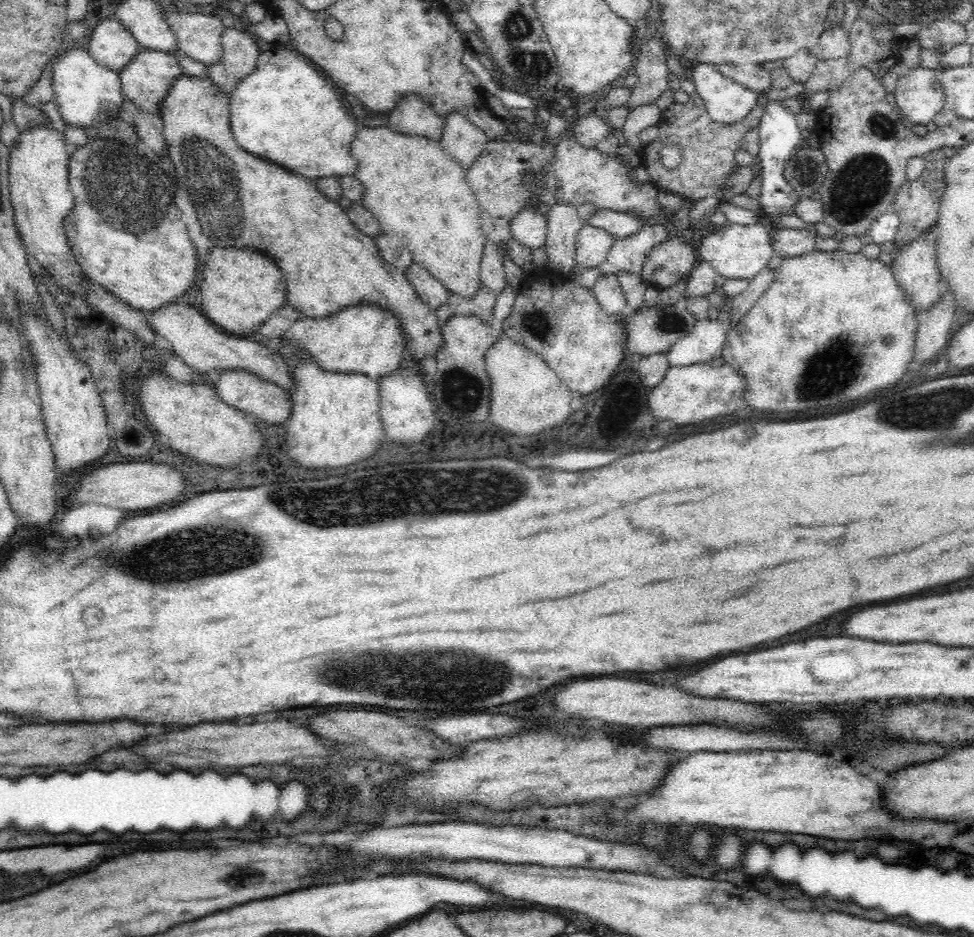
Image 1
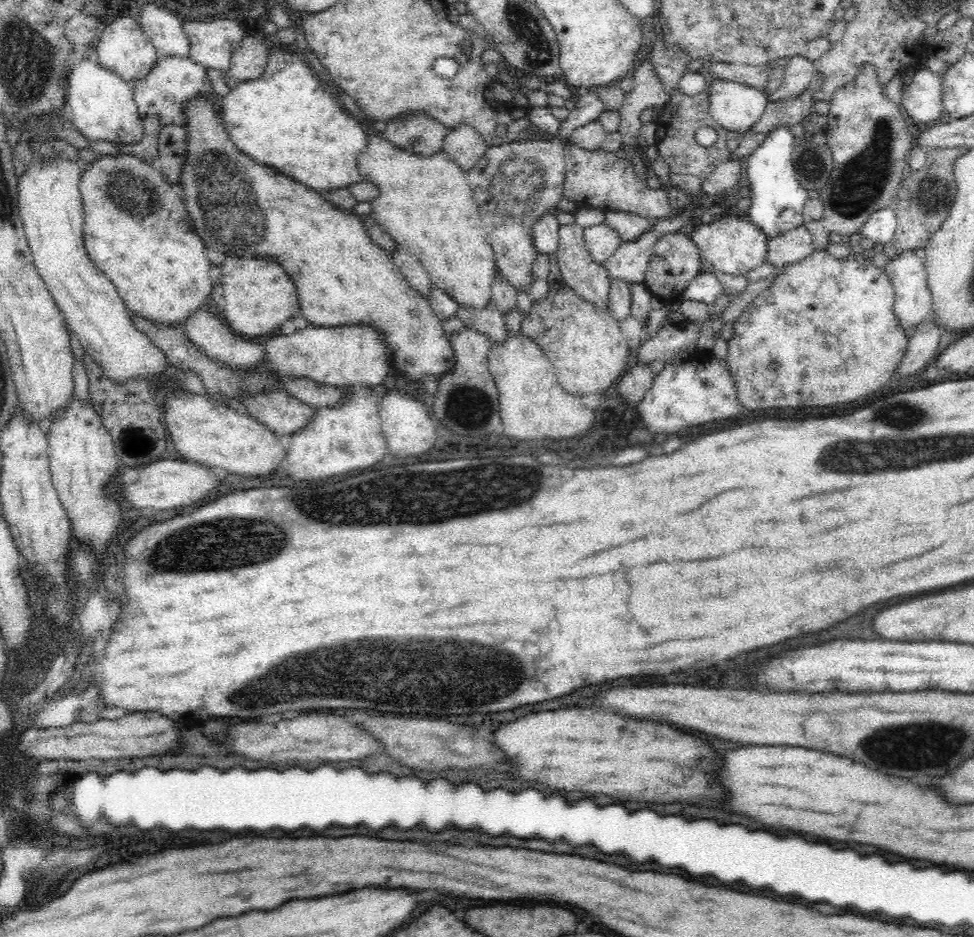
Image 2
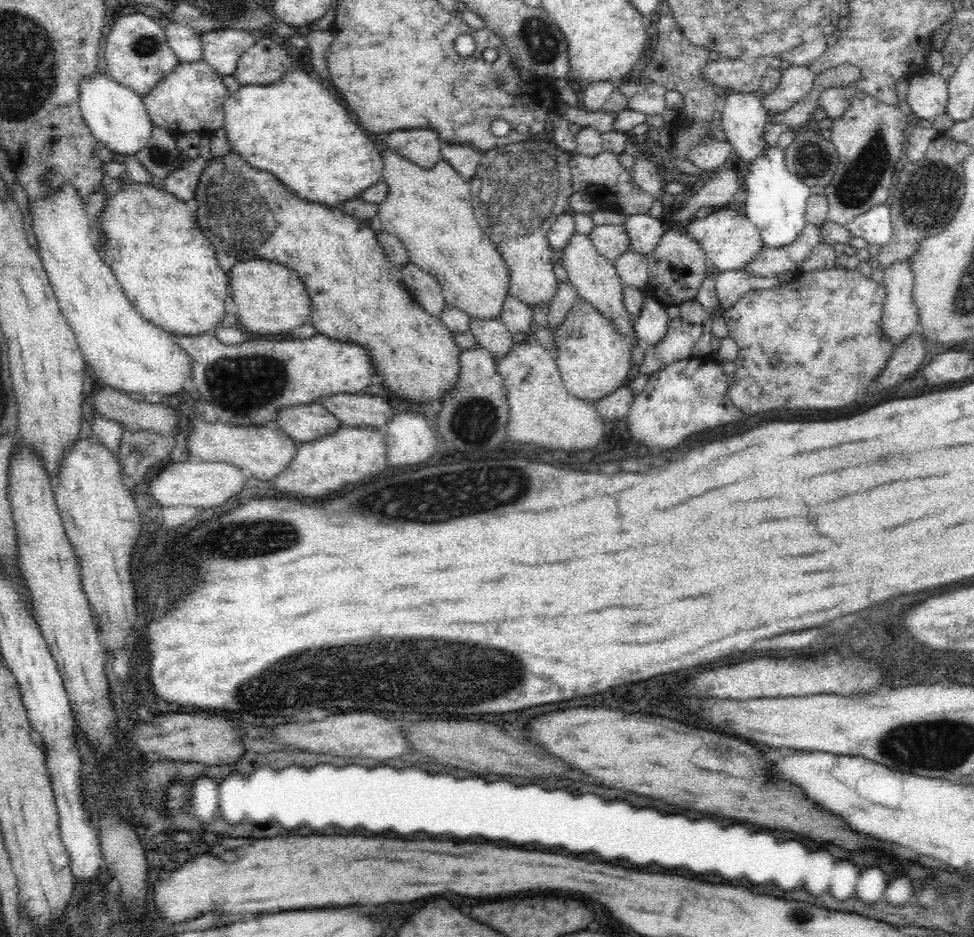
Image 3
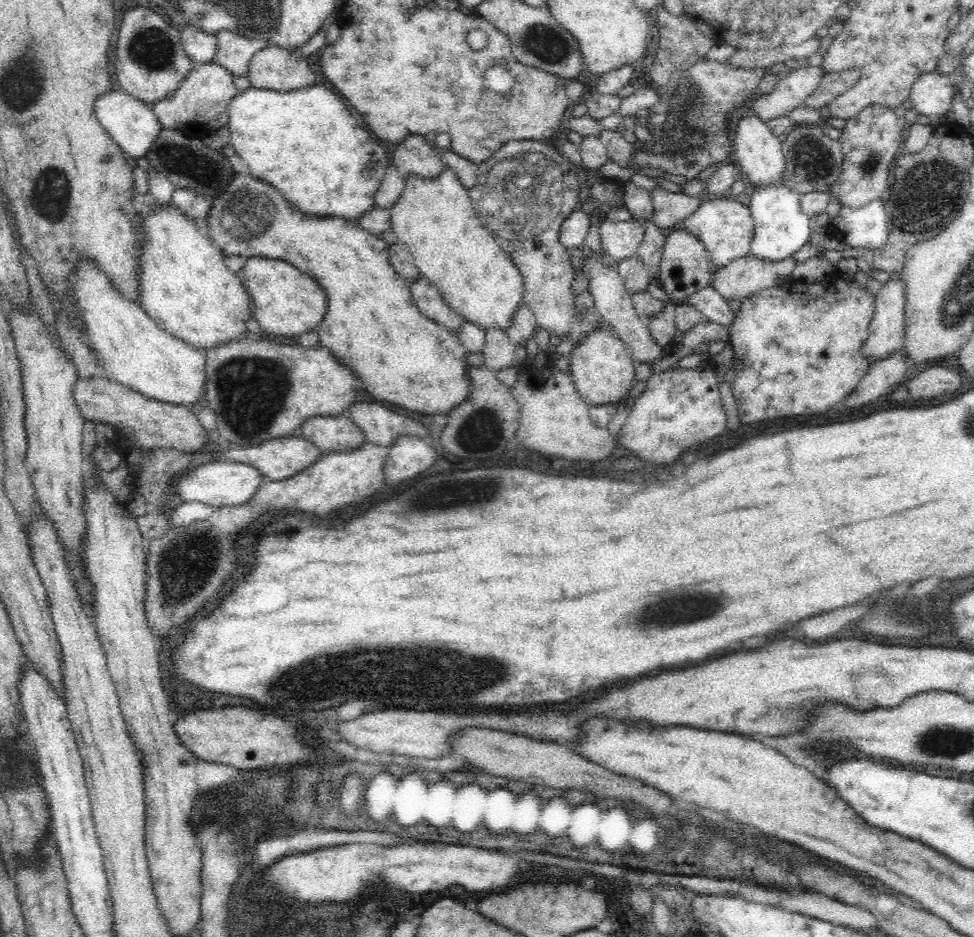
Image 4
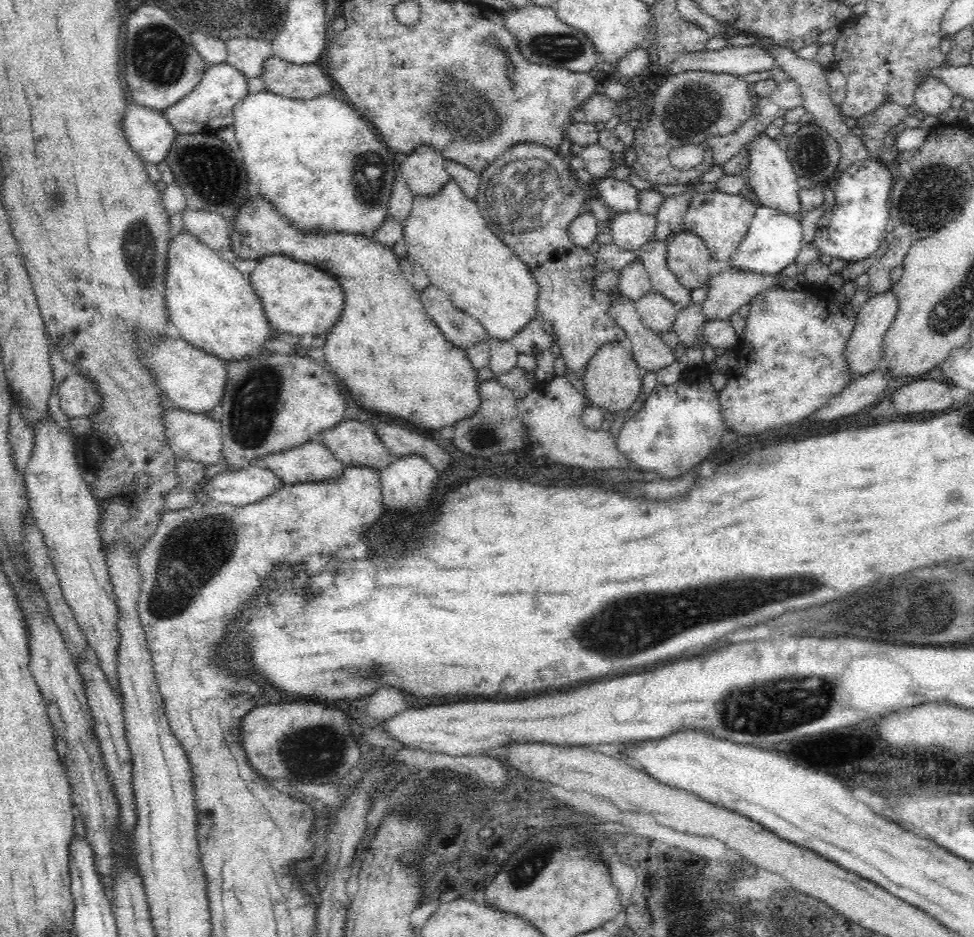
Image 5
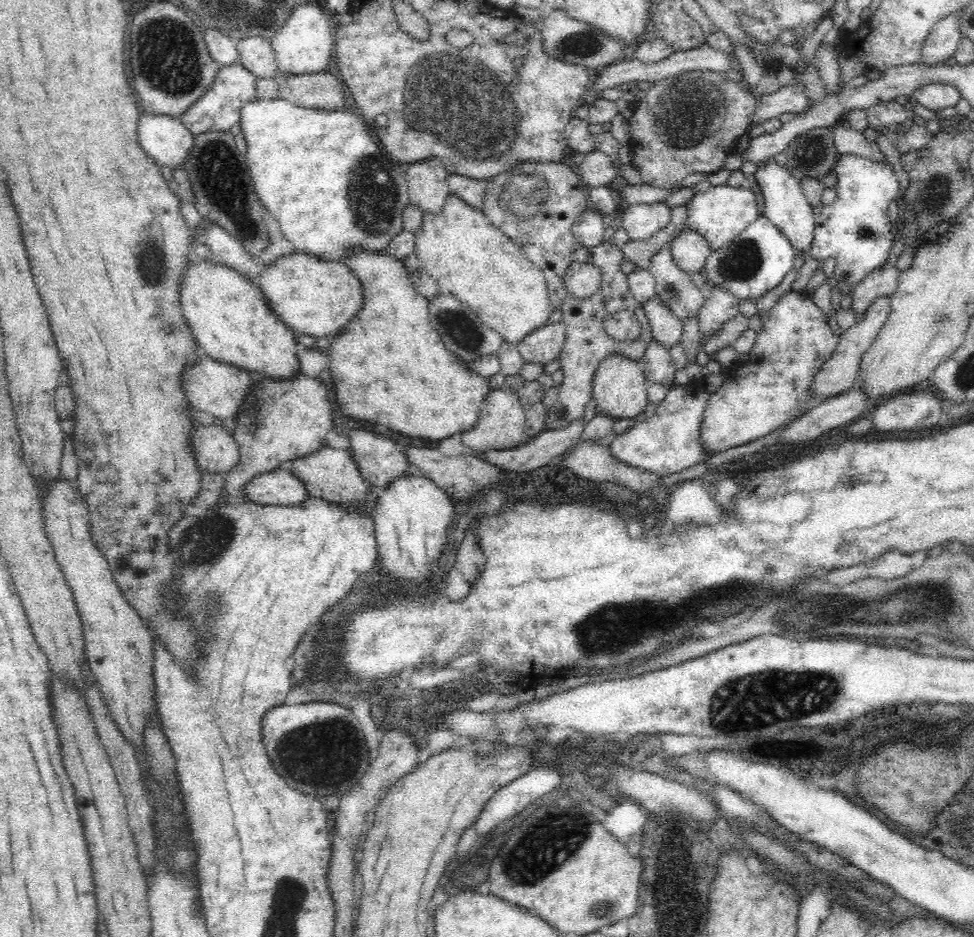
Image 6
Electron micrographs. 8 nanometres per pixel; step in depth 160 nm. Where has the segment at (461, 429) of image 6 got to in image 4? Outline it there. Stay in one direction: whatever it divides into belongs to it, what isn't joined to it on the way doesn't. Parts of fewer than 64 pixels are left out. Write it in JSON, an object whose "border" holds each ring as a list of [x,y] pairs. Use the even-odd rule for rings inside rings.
{"border":[[[235,173],[229,189],[212,198],[206,218],[209,239],[225,256],[262,257],[286,261],[316,280],[328,296],[328,308],[317,326],[319,342],[347,364],[364,382],[366,392],[385,404],[422,412],[447,415],[468,398],[470,379],[460,339],[447,326],[424,316],[414,303],[409,283],[391,265],[386,241],[355,222],[340,217],[300,214],[268,182],[251,174]]]}

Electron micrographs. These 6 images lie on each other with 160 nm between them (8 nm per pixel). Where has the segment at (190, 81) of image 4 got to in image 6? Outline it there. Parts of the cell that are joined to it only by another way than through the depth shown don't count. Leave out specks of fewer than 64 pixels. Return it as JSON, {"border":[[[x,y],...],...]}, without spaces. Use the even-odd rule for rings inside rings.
{"border":[[[240,62],[220,67],[208,90],[196,98],[196,102],[186,112],[182,112],[178,120],[182,121],[193,135],[208,131],[230,131],[230,128],[240,120],[240,106],[256,99],[256,80],[257,78]]]}

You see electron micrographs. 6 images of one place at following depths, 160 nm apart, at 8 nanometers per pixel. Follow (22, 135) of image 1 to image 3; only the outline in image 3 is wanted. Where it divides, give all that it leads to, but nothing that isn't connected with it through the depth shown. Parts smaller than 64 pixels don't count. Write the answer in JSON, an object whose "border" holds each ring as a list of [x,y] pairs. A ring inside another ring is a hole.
{"border":[[[62,184],[54,192],[48,192],[34,202],[28,198],[27,211],[31,216],[38,256],[53,286],[62,315],[76,335],[85,362],[93,366],[98,384],[140,396],[176,394],[182,390],[184,380],[190,376],[192,361],[188,359],[186,351],[174,343],[169,332],[142,318],[124,294],[112,269],[100,259],[98,251],[94,249],[91,222],[78,191],[71,184]]]}

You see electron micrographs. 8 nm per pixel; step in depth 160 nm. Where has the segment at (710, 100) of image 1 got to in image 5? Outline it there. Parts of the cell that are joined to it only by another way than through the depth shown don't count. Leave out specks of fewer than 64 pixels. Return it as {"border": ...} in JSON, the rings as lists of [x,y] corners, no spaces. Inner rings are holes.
{"border":[[[765,131],[756,134],[746,146],[748,155],[748,181],[747,184],[752,192],[759,198],[759,202],[764,206],[787,212],[790,216],[802,220],[800,215],[800,199],[798,199],[799,187],[796,183],[796,173],[792,170],[792,163],[786,156],[778,141],[770,138]]]}

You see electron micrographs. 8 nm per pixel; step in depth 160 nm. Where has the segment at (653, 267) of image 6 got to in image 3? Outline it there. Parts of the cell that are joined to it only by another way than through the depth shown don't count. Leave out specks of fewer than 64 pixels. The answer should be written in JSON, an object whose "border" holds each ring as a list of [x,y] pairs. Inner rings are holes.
{"border":[[[648,213],[628,215],[623,226],[630,241],[630,249],[640,254],[650,254],[664,234],[663,224],[661,218],[654,218]]]}

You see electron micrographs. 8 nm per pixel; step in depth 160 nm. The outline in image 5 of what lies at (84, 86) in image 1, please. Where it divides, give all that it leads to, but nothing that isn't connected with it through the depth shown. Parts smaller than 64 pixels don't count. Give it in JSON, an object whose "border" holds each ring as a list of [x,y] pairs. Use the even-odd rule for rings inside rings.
{"border":[[[135,103],[126,104],[120,125],[132,150],[141,159],[152,163],[164,160],[177,133],[163,111]]]}

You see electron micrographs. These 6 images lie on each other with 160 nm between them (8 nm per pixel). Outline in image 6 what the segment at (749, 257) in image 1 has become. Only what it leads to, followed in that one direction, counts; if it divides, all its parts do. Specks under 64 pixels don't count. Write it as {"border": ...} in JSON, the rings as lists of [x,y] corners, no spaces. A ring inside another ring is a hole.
{"border":[[[711,186],[705,192],[697,192],[687,201],[686,226],[698,232],[708,241],[711,251],[718,250],[736,240],[742,232],[759,217],[758,204],[748,186],[734,188],[732,186]]]}

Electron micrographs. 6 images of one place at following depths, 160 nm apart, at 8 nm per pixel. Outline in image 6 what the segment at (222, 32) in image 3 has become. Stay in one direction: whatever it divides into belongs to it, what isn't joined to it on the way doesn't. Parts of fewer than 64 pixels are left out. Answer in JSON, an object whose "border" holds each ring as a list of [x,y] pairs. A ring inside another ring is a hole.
{"border":[[[248,36],[234,44],[238,61],[256,78],[272,79],[277,69],[277,60],[268,39]]]}

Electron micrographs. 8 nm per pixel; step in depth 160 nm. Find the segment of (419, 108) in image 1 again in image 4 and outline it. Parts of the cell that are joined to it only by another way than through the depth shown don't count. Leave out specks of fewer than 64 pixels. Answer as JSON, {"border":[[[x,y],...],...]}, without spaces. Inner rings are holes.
{"border":[[[416,133],[404,136],[391,154],[393,165],[403,176],[412,173],[422,178],[436,178],[446,167],[438,149]]]}

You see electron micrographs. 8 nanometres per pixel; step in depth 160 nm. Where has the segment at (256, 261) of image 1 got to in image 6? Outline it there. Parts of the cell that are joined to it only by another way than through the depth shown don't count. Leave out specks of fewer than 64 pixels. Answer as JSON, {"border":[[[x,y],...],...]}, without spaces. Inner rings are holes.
{"border":[[[294,252],[263,267],[257,278],[272,312],[295,334],[332,336],[362,308],[362,287],[343,261]]]}

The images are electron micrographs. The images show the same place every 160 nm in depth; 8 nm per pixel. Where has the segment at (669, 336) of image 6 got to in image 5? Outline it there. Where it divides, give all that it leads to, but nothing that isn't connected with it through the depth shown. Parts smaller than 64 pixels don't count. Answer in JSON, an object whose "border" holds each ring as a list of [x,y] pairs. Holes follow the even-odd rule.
{"border":[[[651,290],[635,301],[635,307],[646,328],[660,334],[670,330],[676,320],[678,306],[660,293]]]}

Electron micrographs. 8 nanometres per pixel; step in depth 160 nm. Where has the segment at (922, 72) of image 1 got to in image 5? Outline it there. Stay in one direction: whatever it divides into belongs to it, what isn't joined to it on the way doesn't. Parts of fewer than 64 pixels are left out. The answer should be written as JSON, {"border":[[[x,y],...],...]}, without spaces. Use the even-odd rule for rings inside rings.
{"border":[[[927,77],[915,92],[915,107],[926,115],[939,116],[948,111],[955,95],[948,85],[936,77]]]}

